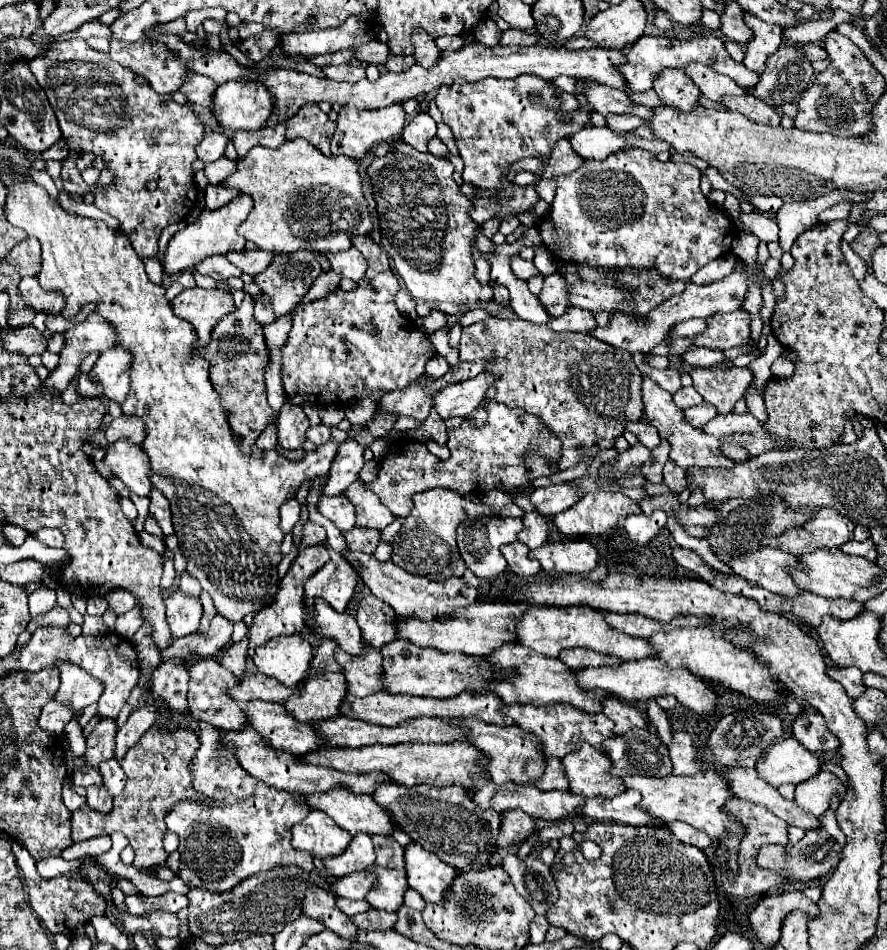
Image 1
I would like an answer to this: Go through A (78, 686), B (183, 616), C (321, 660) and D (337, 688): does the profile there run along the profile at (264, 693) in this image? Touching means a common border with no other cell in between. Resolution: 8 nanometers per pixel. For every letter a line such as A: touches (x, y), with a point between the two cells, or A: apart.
A: apart
B: apart
C: apart
D: touches (293, 696)

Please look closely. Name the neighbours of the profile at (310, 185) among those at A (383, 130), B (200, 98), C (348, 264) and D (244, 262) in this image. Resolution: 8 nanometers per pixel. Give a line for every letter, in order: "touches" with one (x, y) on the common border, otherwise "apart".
A: touches (345, 155)
B: apart
C: touches (338, 251)
D: touches (266, 250)

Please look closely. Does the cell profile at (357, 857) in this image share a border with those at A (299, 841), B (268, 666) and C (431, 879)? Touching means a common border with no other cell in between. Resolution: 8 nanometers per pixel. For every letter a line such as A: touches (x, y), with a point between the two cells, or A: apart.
A: touches (340, 853)
B: apart
C: apart

